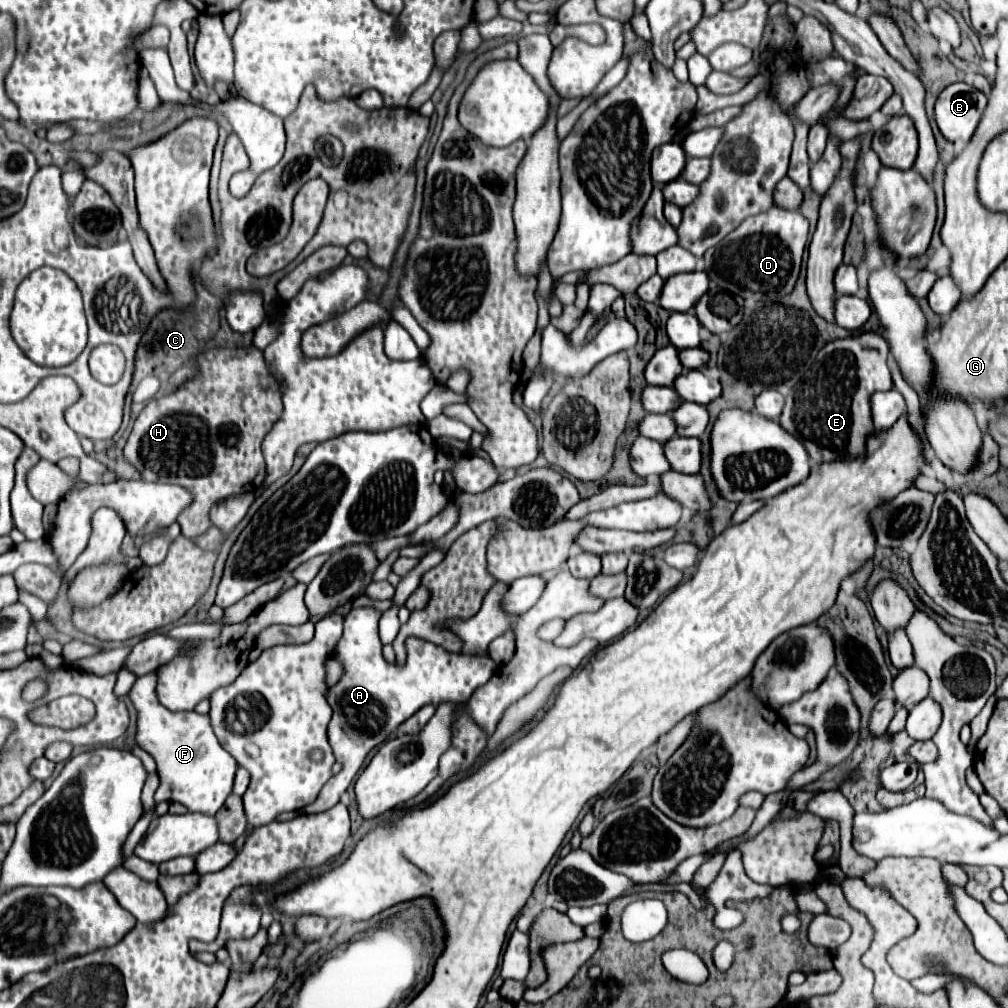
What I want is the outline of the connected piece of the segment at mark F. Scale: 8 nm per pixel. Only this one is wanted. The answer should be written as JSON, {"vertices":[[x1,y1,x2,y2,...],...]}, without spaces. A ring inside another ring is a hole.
{"vertices":[[156,673,138,677,128,693,132,705,138,713,136,745,152,755,158,767,160,785,154,793,154,801,178,801,188,807,188,811,198,811,204,815,216,815,224,805,226,797,232,793,236,759,222,749,218,743,208,715,174,713,160,705,156,699]]}

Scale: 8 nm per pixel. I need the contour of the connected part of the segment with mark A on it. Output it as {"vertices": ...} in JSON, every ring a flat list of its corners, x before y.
{"vertices":[[374,607,352,609,344,619,344,635,336,647,336,659,344,665,344,677,328,691,328,703,334,711,328,725,328,739,342,771,334,775,320,791,318,799,304,807,304,813,328,811,340,801,340,795,348,789,356,773,360,771,366,755,388,739,388,735,412,717,424,705,440,703,464,703,476,691,476,687,488,683,498,665,488,655,462,655,450,653,430,641,409,637,406,665,390,665,382,657,382,643,378,639,380,611]]}

